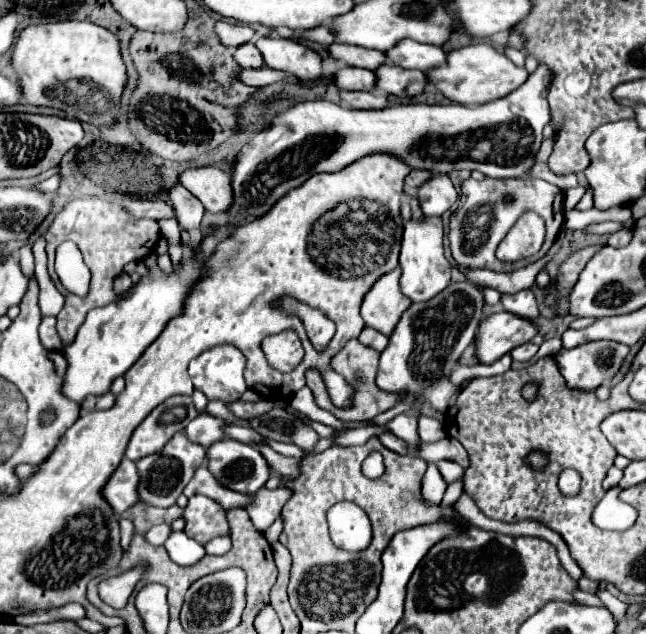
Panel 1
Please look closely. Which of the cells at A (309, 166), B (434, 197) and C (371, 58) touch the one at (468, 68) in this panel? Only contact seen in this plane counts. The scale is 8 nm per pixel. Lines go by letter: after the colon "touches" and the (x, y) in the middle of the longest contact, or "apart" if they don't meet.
A: touches (488, 101)
B: apart
C: apart

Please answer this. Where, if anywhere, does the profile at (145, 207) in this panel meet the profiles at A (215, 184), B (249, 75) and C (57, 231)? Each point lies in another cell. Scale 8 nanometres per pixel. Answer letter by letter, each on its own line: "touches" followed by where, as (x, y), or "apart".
A: apart
B: apart
C: touches (134, 215)

